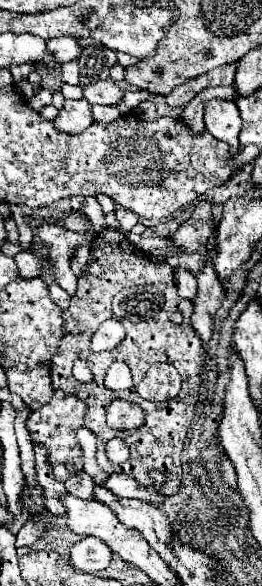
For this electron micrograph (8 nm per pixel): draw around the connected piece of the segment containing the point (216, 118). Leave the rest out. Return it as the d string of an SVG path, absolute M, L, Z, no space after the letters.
M210 99L204 105L204 127L210 135L226 141L232 147L232 155L238 153L238 133L242 129L242 119L234 101Z

